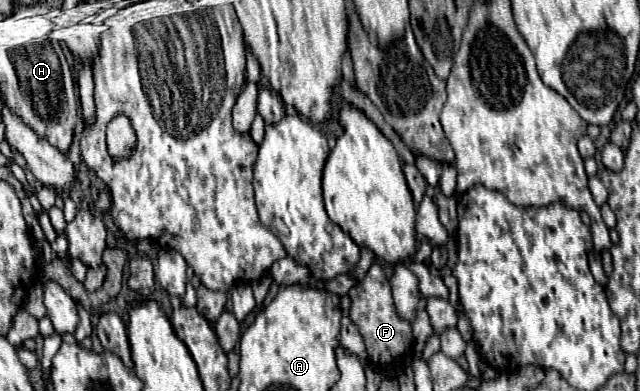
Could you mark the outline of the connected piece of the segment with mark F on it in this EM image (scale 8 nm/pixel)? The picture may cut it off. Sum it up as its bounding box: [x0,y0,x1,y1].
[348,263,412,363]

